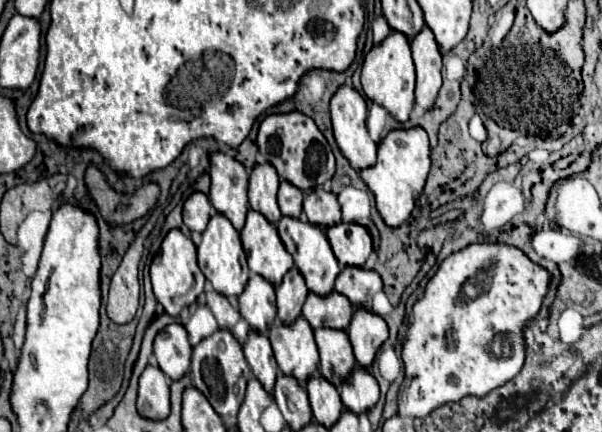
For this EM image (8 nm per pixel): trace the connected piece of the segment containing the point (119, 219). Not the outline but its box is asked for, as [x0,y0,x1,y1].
[85,163,159,225]

